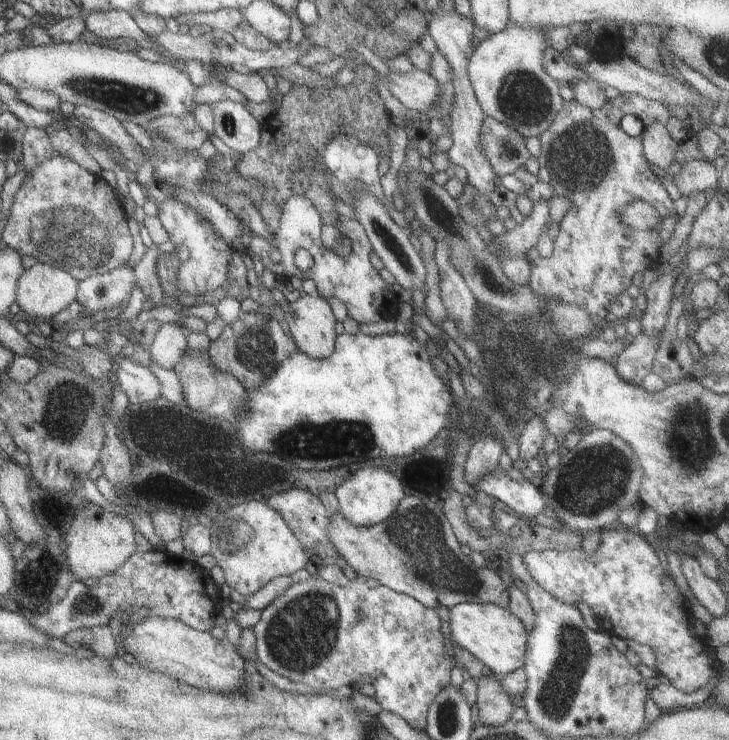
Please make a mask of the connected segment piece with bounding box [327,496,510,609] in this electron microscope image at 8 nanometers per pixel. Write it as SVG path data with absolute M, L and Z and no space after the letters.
M405 496L390 518L368 527L352 526L336 512L330 518L327 530L334 549L344 558L347 568L352 572L366 579L376 579L381 586L407 595L427 608L447 608L459 603L489 603L499 608L509 606L510 584L504 580L503 573L474 564L469 558L470 549L464 546L461 548L442 508L433 500Z

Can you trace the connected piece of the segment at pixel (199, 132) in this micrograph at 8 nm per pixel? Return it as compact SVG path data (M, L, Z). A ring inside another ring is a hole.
M191 113L182 115L161 115L150 120L146 129L170 140L176 147L196 151L210 138L196 123Z

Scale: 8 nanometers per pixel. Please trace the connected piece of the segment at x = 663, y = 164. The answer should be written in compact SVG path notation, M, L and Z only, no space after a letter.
M660 122L647 125L639 135L639 151L646 163L652 166L666 169L675 161L678 150L678 142L672 139L666 126Z

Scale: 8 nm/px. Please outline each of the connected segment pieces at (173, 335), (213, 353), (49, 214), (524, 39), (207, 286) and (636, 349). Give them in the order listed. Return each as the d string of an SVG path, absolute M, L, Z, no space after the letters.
M172 322L163 324L149 346L152 361L164 369L172 369L181 360L187 348L186 334L182 326Z
M241 312L222 334L210 342L209 358L213 365L236 378L246 389L258 387L290 354L298 351L292 338L286 336L279 324L277 313L268 316L261 312Z
M55 155L26 173L24 182L12 200L9 222L4 224L1 240L22 256L33 256L39 263L60 268L80 282L91 275L105 274L128 264L133 251L128 219L120 198L117 198L117 190L109 186L108 182L100 175L75 165L67 157Z
M508 26L501 32L492 33L488 39L474 48L467 65L467 76L473 94L485 117L499 121L508 130L514 130L527 138L543 134L544 130L552 125L564 102L559 95L558 82L543 68L543 54L548 48L547 32Z
M173 197L158 202L157 218L174 244L174 252L181 263L177 279L177 288L191 296L218 289L230 281L227 265L234 254L234 249L228 247L211 227L204 222L194 210L177 202Z
M663 330L657 335L640 334L618 356L616 371L626 381L641 384L651 373L651 365L658 351Z

